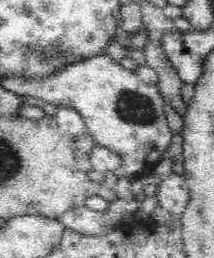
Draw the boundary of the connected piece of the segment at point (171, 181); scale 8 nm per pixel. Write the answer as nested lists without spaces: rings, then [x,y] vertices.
[[[174,172],[158,184],[155,195],[157,204],[162,209],[180,217],[191,201],[191,190],[187,180],[183,175]]]

